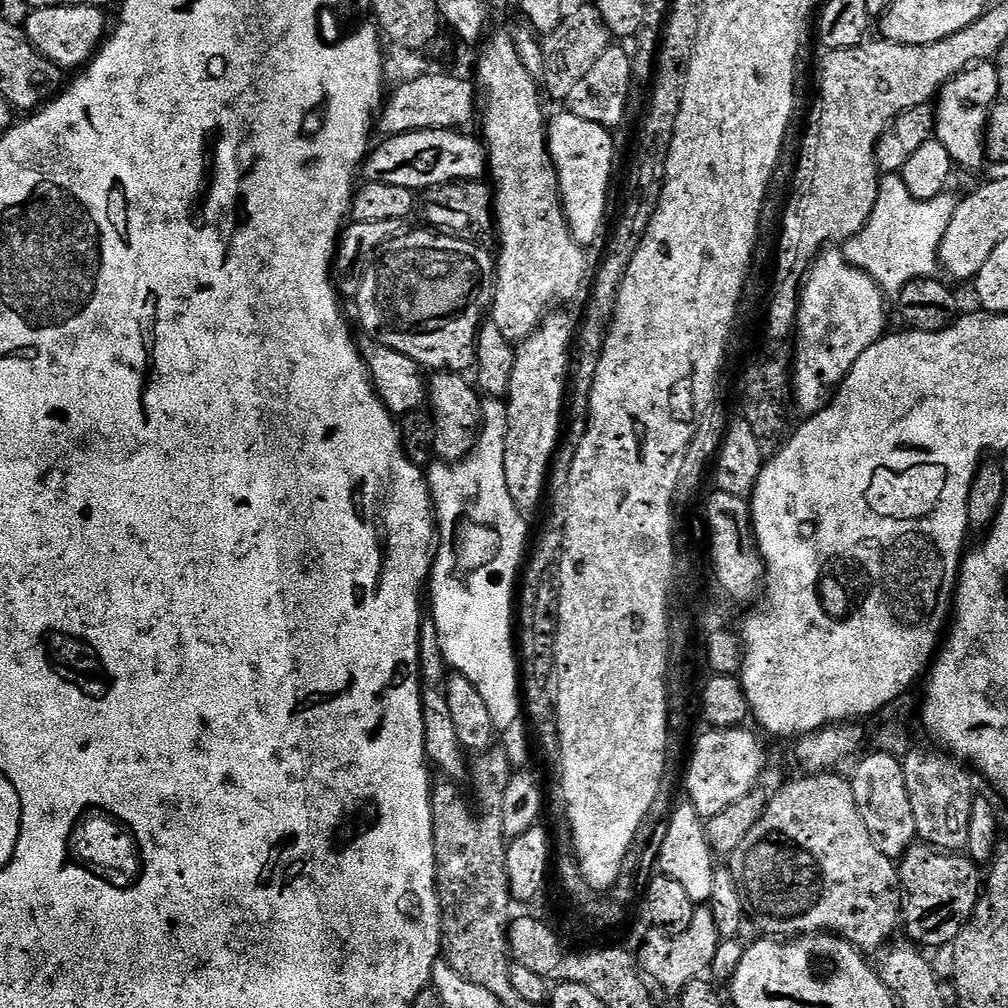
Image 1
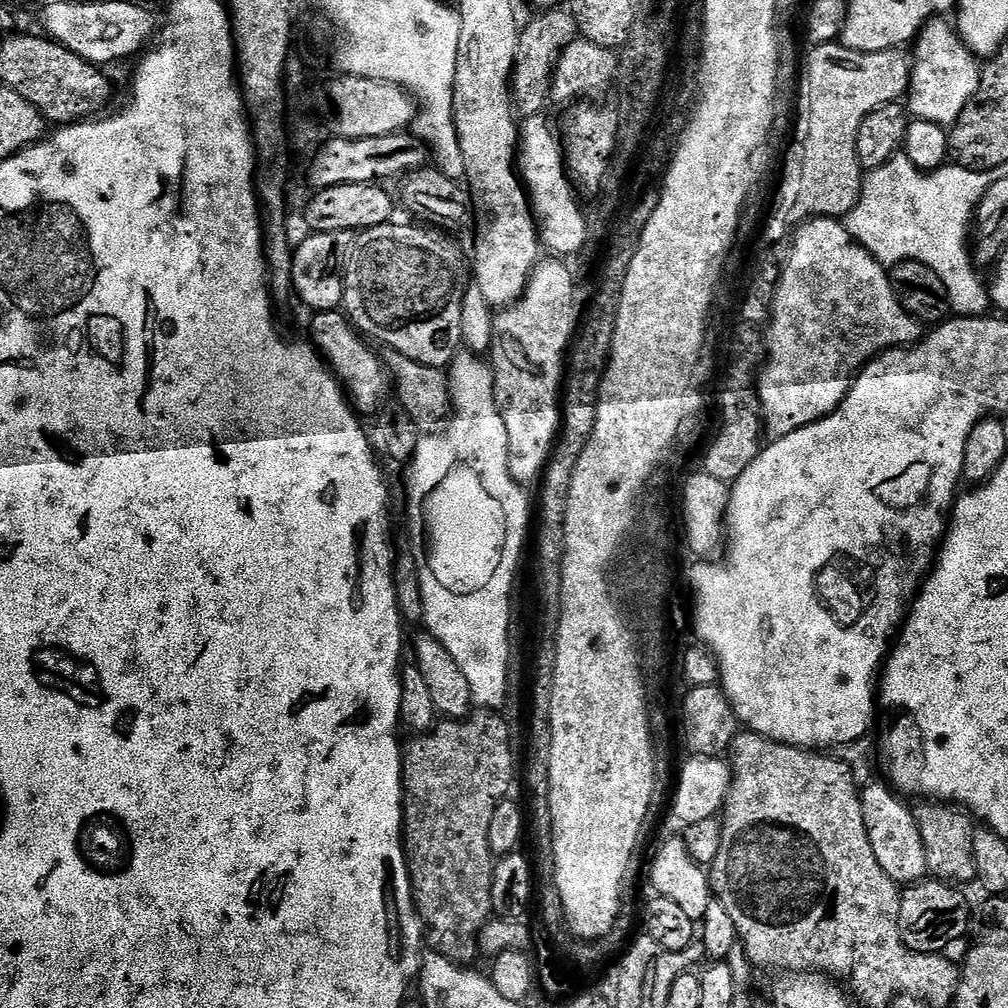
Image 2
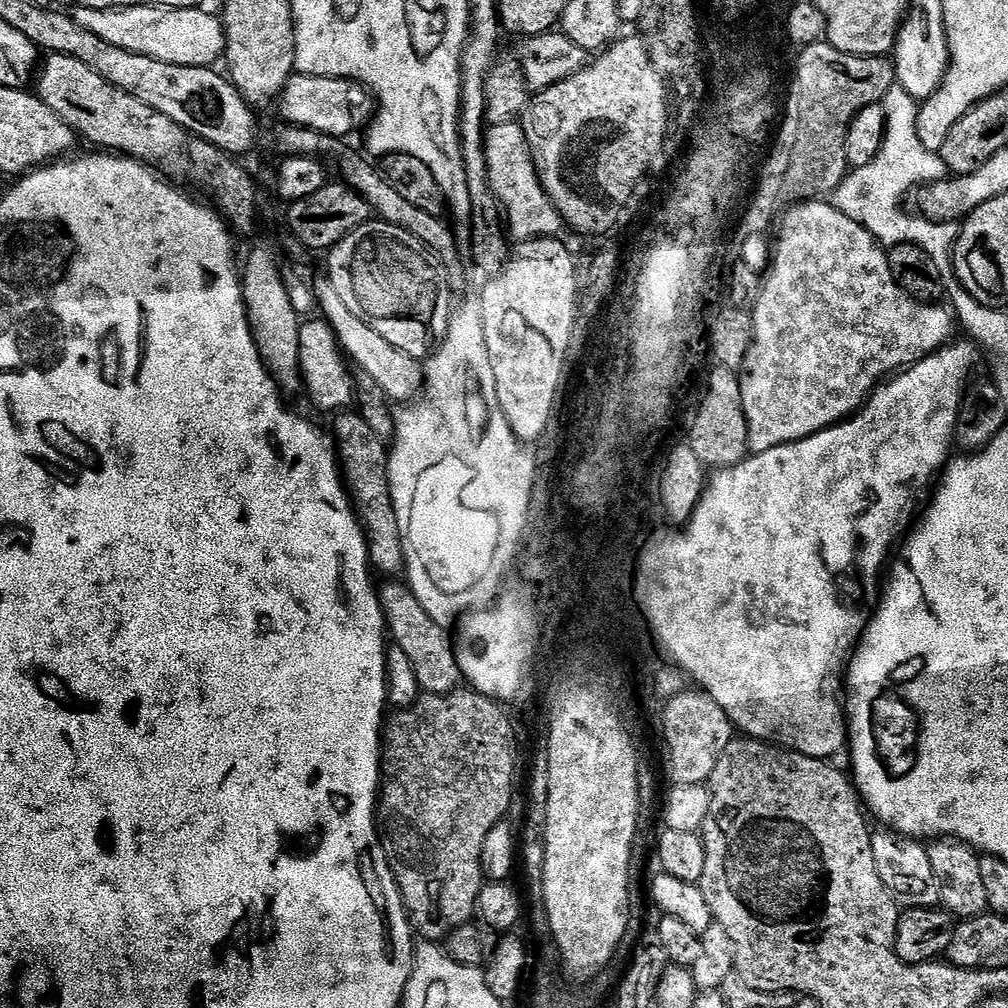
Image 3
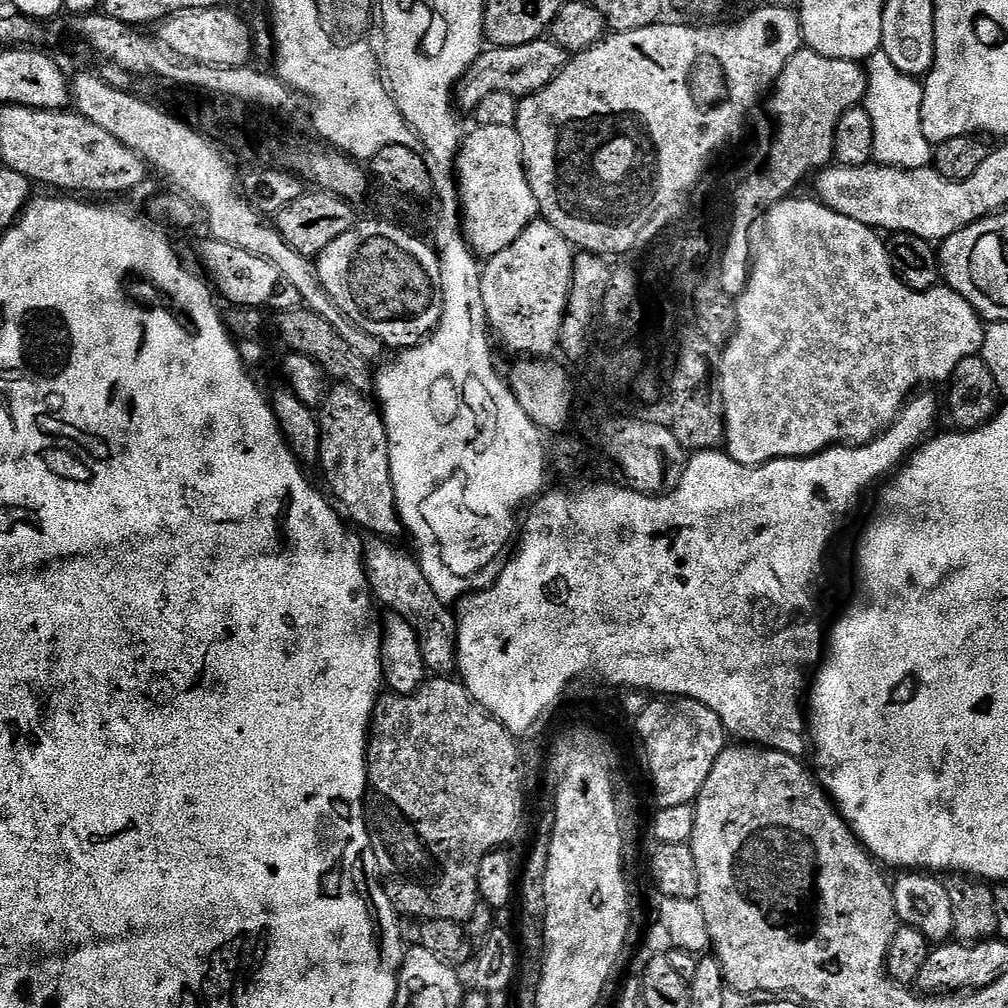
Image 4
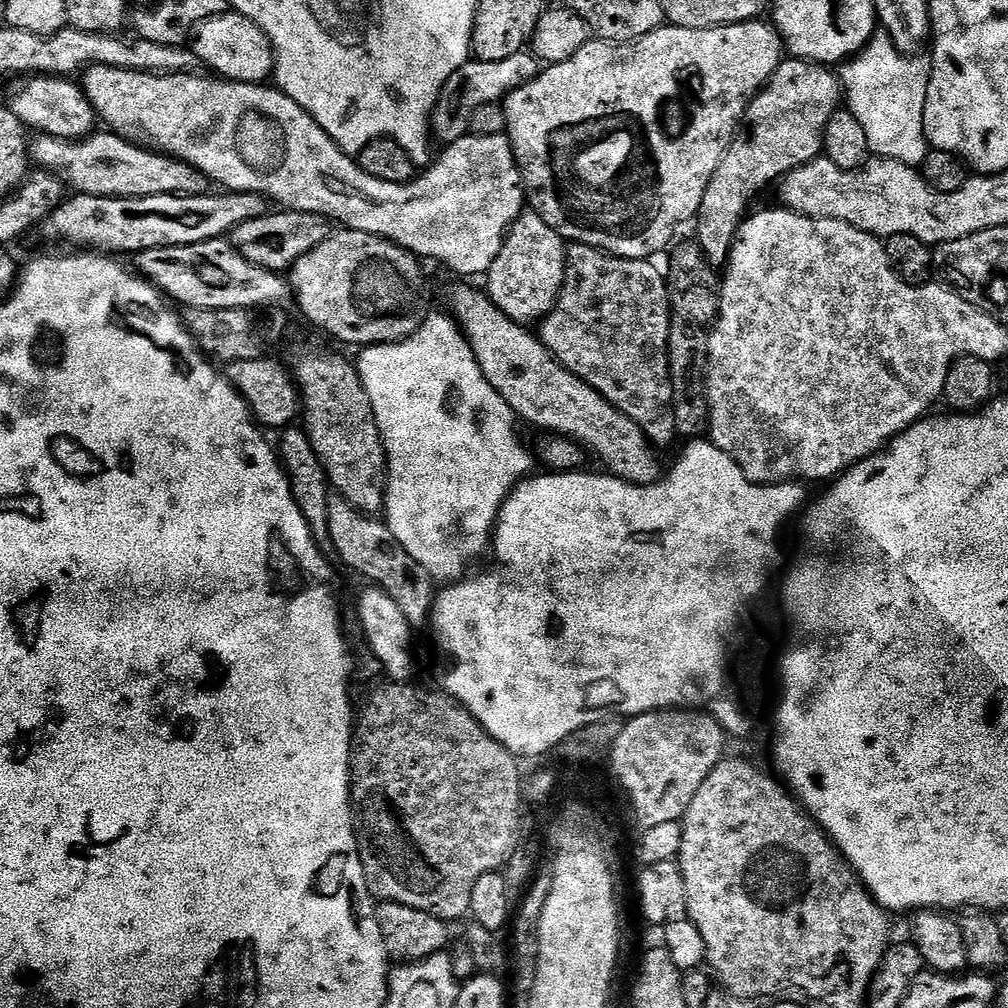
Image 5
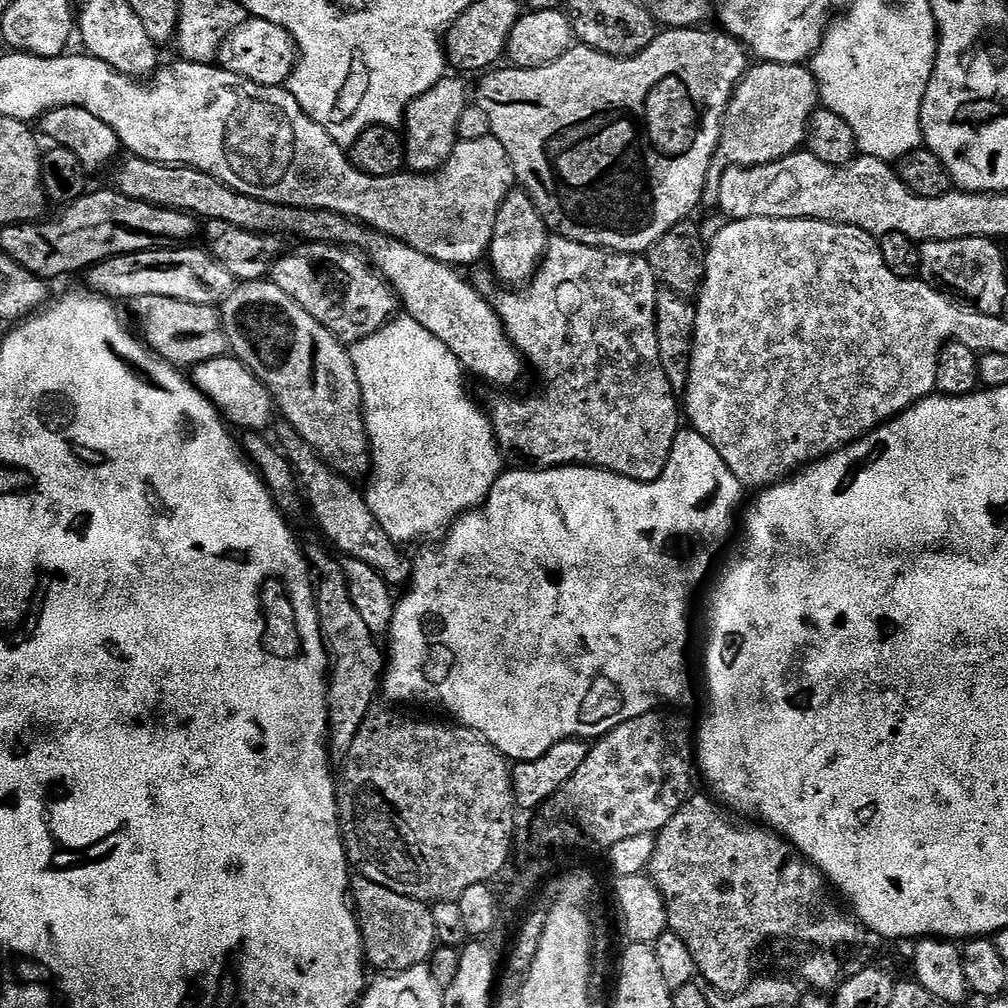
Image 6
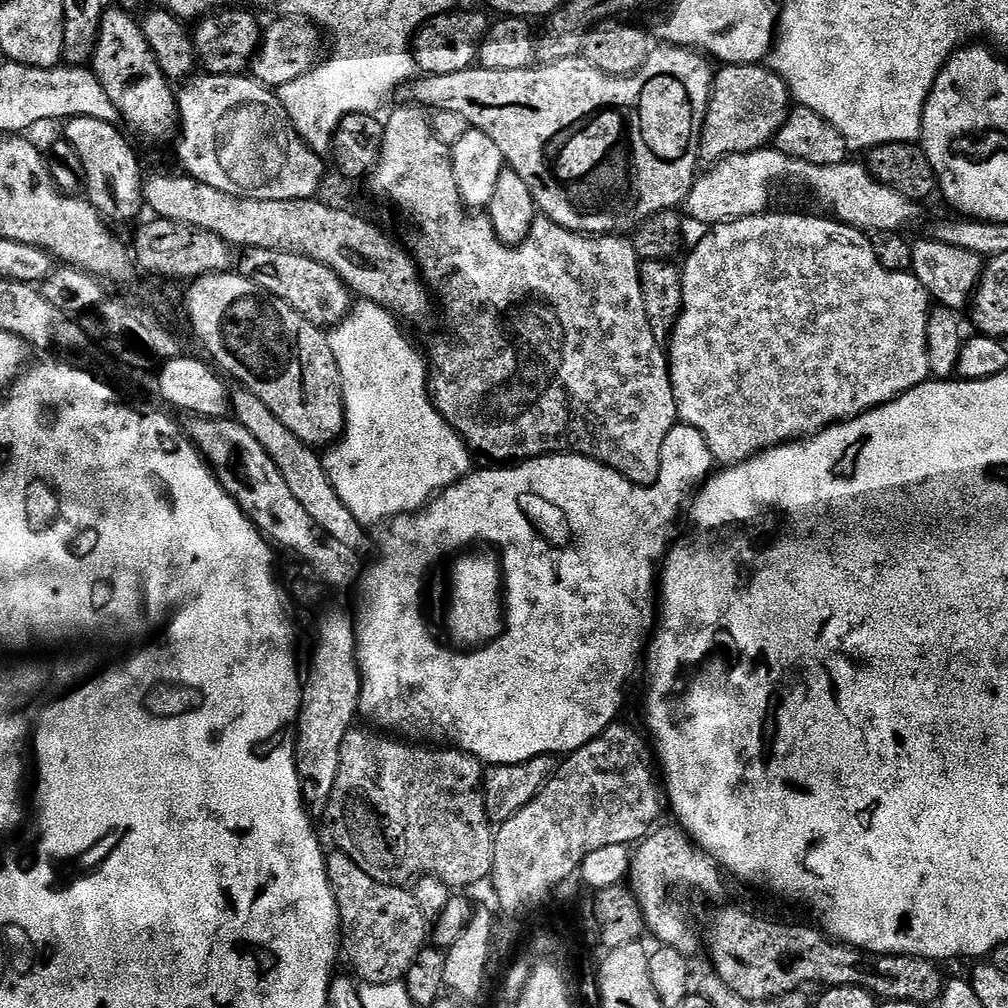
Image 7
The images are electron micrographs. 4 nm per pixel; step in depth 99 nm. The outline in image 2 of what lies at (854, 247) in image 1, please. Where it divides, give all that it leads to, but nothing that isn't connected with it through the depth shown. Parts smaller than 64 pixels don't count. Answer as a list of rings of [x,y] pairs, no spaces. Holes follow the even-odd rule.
[[[897,154],[886,161],[881,168],[873,168],[863,177],[860,185],[860,200],[854,210],[843,217],[843,224],[849,234],[880,264],[891,266],[903,260],[922,262],[942,278],[942,286],[946,286],[946,294],[952,303],[952,312],[961,316],[987,316],[993,307],[991,291],[980,281],[975,272],[973,257],[965,247],[968,227],[974,224],[976,210],[980,200],[990,190],[994,176],[991,172],[972,172],[969,168],[961,168],[955,162],[945,163],[932,172],[921,172],[910,162],[910,158]]]

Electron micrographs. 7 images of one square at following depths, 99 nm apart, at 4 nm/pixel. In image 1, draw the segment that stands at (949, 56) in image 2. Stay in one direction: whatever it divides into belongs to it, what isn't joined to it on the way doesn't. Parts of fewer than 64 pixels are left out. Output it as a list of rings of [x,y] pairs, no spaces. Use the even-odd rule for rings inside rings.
[[[977,60],[956,73],[939,89],[934,100],[934,136],[946,146],[949,161],[964,168],[980,168],[986,161],[986,129],[992,105],[1000,93],[997,67],[992,60]]]

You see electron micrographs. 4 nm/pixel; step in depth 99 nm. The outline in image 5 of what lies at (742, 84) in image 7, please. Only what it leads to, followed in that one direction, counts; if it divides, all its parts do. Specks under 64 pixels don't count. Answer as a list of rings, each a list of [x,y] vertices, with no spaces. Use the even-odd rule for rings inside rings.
[[[785,59],[776,68],[776,73],[768,79],[768,83],[751,97],[746,109],[746,124],[748,120],[748,140],[733,139],[724,149],[724,156],[714,170],[710,182],[706,186],[706,194],[702,198],[702,206],[694,217],[696,224],[695,243],[700,246],[709,269],[723,269],[728,263],[732,239],[740,229],[748,203],[759,194],[763,188],[777,183],[785,174],[821,155],[824,147],[824,127],[829,118],[837,112],[842,104],[842,85],[837,73],[831,67],[814,64],[811,60]]]

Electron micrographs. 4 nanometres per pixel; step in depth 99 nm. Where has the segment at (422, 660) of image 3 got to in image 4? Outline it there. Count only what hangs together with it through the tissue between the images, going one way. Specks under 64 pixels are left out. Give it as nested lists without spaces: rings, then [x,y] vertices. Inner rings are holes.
[[[372,538],[369,544],[363,545],[364,571],[368,573],[368,586],[372,595],[381,605],[388,607],[395,615],[401,616],[416,632],[416,639],[420,642],[420,649],[424,655],[424,667],[436,674],[448,674],[456,664],[456,621],[457,617],[448,613],[449,605],[434,594],[430,582],[426,582],[426,574],[420,568],[420,561],[411,556],[404,548],[399,548],[396,542],[388,538]]]

